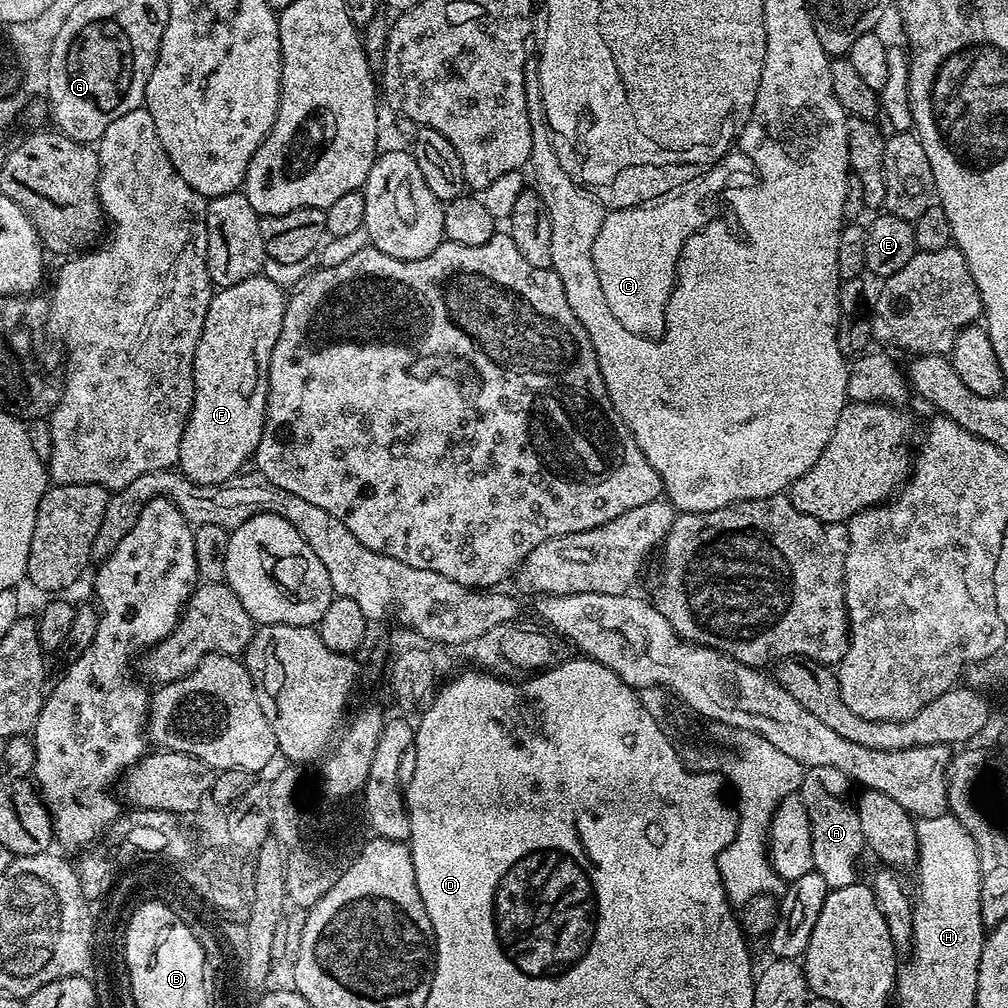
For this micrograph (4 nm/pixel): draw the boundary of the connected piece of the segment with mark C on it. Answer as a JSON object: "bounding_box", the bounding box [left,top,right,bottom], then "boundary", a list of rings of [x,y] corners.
{"bounding_box":[594,150,757,340],"boundary":[[[732,150],[706,172],[655,202],[605,211],[598,238],[594,238],[594,270],[610,311],[630,334],[645,336],[648,340],[664,335],[664,315],[670,290],[676,282],[676,264],[682,259],[689,243],[688,235],[700,216],[700,199],[730,188],[755,185],[757,180],[754,162],[750,162],[745,152]]]}

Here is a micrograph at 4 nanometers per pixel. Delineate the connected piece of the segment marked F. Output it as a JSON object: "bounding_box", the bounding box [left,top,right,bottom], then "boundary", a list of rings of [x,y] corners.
{"bounding_box":[178,274,285,484],"boundary":[[[263,274],[213,295],[198,350],[194,350],[192,413],[182,434],[178,461],[179,471],[195,484],[226,482],[255,457],[266,418],[270,354],[282,330],[285,303],[285,289]]]}

